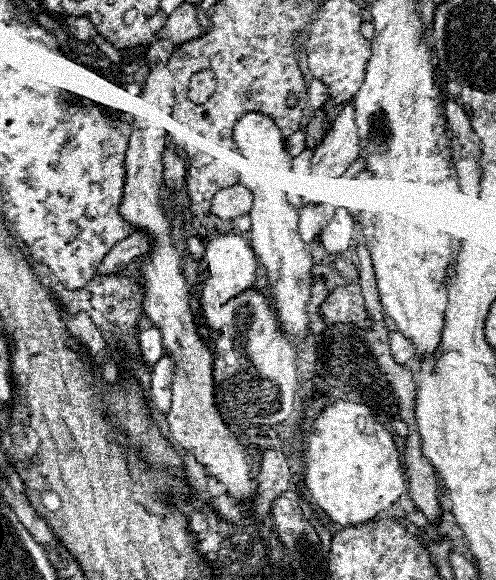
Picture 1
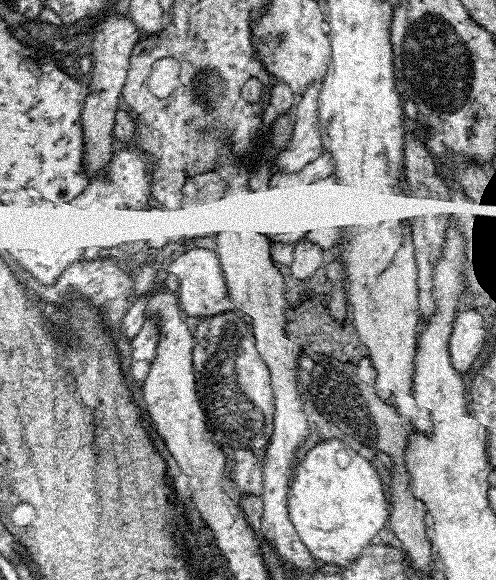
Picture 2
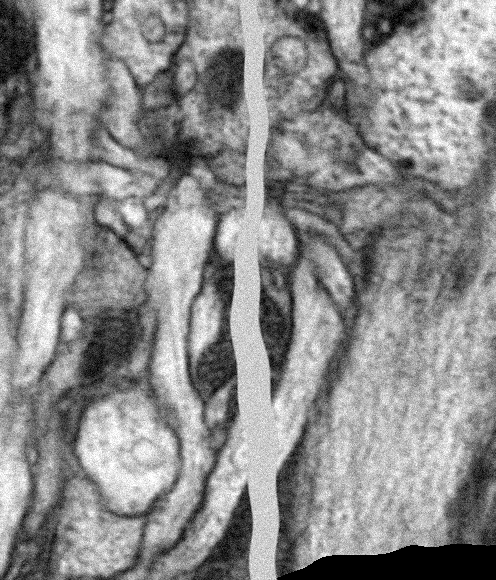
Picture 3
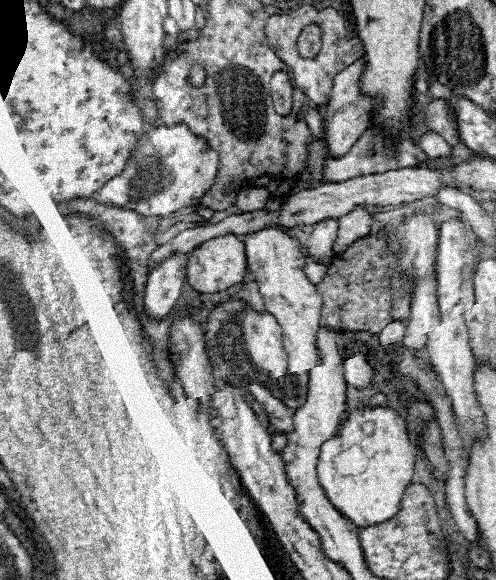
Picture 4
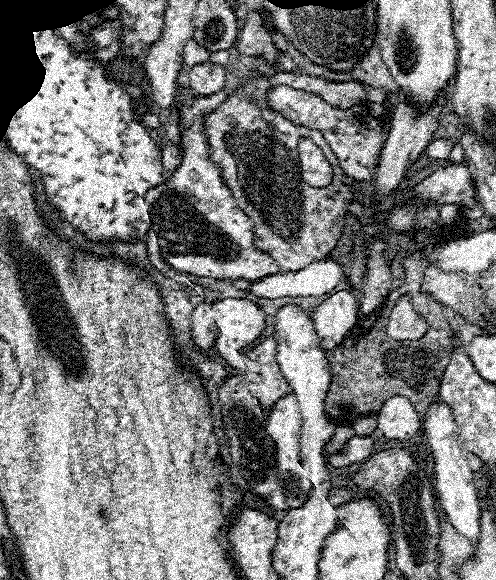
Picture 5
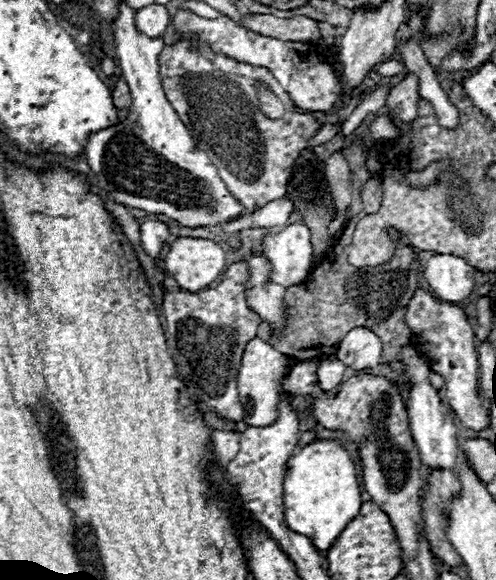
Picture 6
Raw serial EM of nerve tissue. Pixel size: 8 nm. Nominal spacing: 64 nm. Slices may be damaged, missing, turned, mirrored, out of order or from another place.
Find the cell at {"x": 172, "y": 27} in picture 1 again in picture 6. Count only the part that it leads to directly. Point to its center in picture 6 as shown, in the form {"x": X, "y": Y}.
{"x": 153, "y": 20}

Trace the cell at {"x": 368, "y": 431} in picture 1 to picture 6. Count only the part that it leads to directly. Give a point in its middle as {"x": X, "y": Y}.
{"x": 321, "y": 493}

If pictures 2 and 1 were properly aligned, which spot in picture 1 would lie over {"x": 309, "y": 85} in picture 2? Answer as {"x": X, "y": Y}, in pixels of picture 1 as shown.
{"x": 350, "y": 89}

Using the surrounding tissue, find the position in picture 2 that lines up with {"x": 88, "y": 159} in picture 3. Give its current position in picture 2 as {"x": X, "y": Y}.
{"x": 349, "y": 175}

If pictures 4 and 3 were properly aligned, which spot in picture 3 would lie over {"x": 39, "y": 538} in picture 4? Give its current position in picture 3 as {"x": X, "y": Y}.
{"x": 472, "y": 501}

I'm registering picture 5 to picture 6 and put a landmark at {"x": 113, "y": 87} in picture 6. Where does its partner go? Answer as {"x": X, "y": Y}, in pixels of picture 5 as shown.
{"x": 164, "y": 144}

